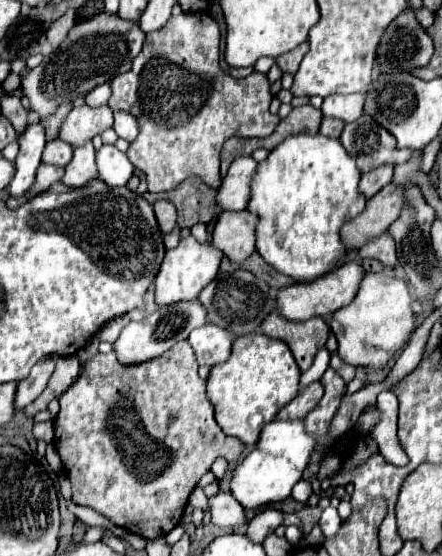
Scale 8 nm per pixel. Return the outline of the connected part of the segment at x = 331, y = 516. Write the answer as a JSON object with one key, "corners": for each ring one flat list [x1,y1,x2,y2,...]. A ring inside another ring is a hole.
{"corners":[[327,507,327,509,323,511,321,519,319,519,319,525,321,525,323,535,325,535,327,539,335,537,337,531,339,531,339,525,341,525,341,519,339,519,339,515,337,515,337,509,335,509,335,507]]}

